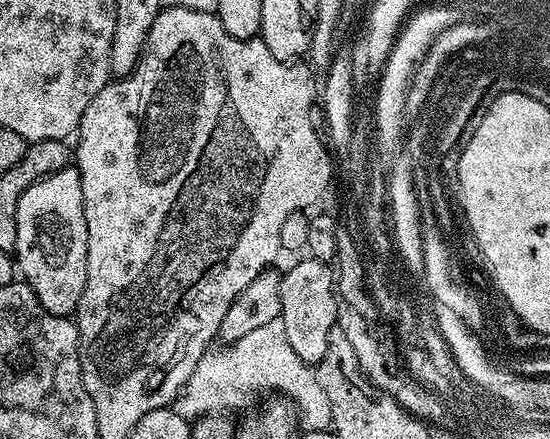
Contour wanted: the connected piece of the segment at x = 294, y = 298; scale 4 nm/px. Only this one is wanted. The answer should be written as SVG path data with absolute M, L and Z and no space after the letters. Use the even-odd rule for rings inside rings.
M308 255L302 256L289 270L281 273L281 316L283 331L287 331L287 343L291 343L295 355L308 365L316 367L327 355L327 335L338 324L338 290L335 288L335 273L326 262Z

